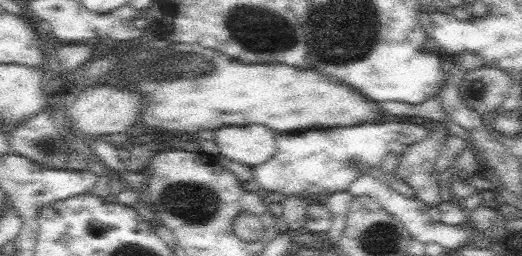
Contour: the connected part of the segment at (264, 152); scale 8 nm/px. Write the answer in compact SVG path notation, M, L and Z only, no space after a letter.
M264 124L221 127L214 138L220 154L251 168L266 163L277 152L276 134Z

